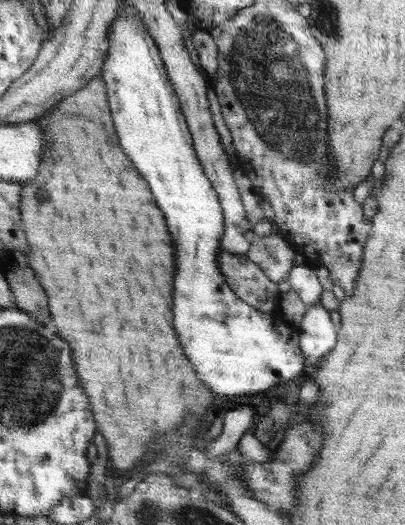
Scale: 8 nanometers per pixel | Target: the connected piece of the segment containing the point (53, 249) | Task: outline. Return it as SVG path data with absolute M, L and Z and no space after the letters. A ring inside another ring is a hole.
M98 75L88 85L81 87L78 95L70 95L70 99L62 99L58 102L58 107L48 109L40 117L34 119L34 122L40 123L45 131L50 131L50 139L46 139L50 143L50 155L46 155L46 163L42 163L42 175L38 175L38 179L26 183L26 199L22 199L22 211L24 211L22 223L26 223L26 235L30 235L30 247L34 247L34 255L27 255L27 264L34 269L33 272L36 273L40 285L44 287L44 291L48 295L48 307L50 307L54 325L58 327L62 339L66 339L70 343L70 347L74 347L74 363L78 363L78 375L82 375L82 387L86 387L86 393L90 395L90 405L94 407L94 399L102 399L102 401L96 401L94 419L98 419L98 431L106 439L112 463L116 465L118 471L126 471L126 469L134 467L134 463L138 463L146 455L146 451L150 449L148 445L152 443L152 439L156 435L160 435L162 431L172 431L182 423L184 409L192 411L196 417L206 415L206 411L210 409L210 405L214 401L214 395L200 379L196 379L196 373L194 373L192 365L188 363L188 359L184 357L178 337L172 329L172 297L170 297L172 295L172 277L174 277L172 239L166 229L164 215L156 207L154 197L148 189L148 183L140 177L136 167L124 155L125 150L120 149L121 142L118 143L116 131L114 131L116 125L113 123L112 112L109 108L108 88L105 80ZM126 395L160 395L160 397L126 397Z

